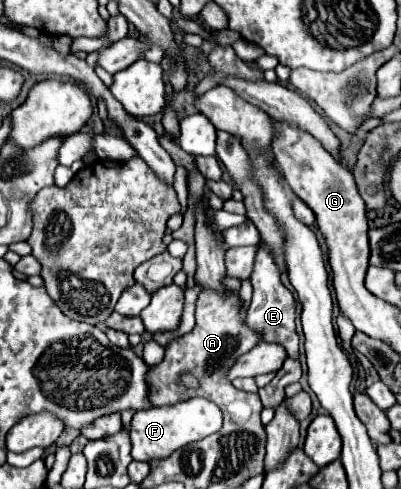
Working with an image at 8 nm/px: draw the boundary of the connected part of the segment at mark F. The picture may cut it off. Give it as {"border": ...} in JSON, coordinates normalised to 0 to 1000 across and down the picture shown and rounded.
{"border":[[[469,816],[449,820],[439,828],[404,828],[404,832],[374,832],[359,840],[344,840],[324,865],[324,898],[329,898],[329,935],[339,943],[384,943],[424,935],[429,922],[479,906],[499,902],[529,885],[539,885],[554,873],[554,845],[549,836],[524,824],[519,816]]]}

